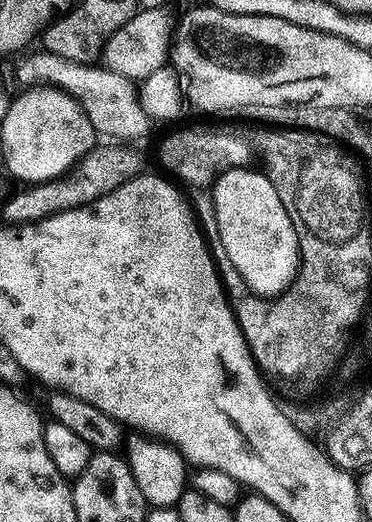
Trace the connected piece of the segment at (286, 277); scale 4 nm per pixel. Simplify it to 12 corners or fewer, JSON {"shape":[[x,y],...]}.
{"shape":[[267,172],[211,187],[220,243],[255,296],[300,270],[292,217]]}

